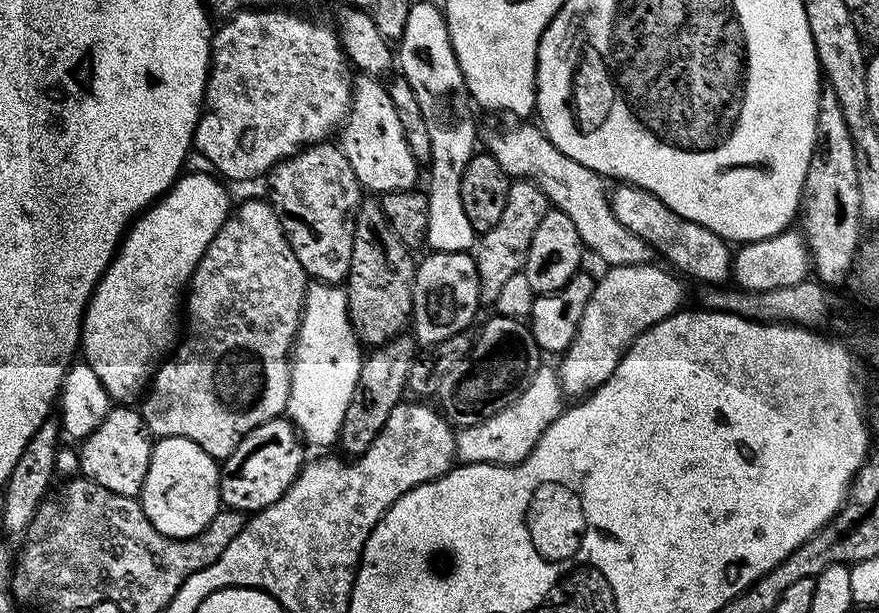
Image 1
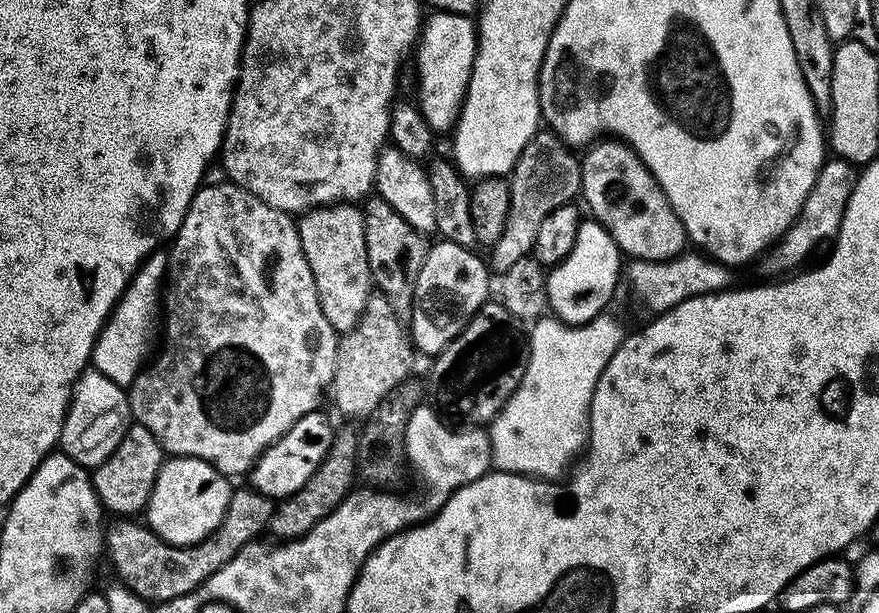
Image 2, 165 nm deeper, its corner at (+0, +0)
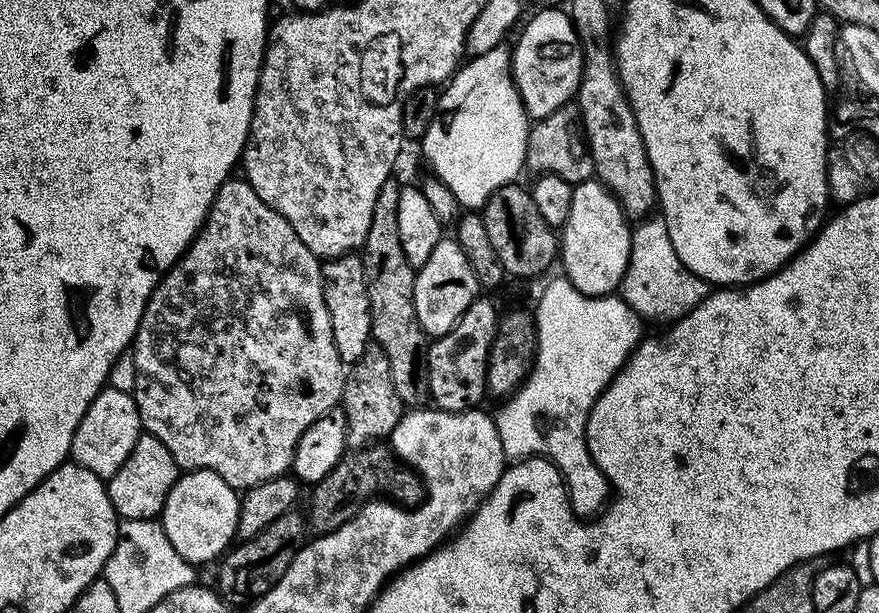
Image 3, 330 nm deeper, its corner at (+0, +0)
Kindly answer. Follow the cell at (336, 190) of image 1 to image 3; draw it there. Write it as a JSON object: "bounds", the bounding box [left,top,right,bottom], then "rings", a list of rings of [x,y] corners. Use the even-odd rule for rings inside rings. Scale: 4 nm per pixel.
{"bounds":[323,254,372,366],"rings":[[[360,254],[337,256],[323,261],[324,301],[330,314],[330,330],[334,334],[334,350],[346,366],[351,366],[362,358],[372,339],[372,319],[370,318],[370,298],[364,269],[364,257]]]}

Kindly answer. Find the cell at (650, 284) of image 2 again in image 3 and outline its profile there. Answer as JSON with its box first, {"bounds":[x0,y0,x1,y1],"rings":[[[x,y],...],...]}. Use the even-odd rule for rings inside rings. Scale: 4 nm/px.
{"bounds":[619,216,712,322],"rings":[[[650,216],[633,227],[631,256],[627,260],[626,274],[619,286],[621,299],[635,310],[636,315],[647,320],[675,322],[701,302],[712,291],[707,280],[700,279],[678,258],[674,244],[662,216]]]}

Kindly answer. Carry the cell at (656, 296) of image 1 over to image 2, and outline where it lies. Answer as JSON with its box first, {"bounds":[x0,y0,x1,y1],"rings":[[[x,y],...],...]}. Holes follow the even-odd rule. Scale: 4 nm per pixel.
{"bounds":[758,158,857,278],"rings":[[[839,158],[825,159],[824,165],[818,170],[818,178],[814,178],[814,186],[796,221],[767,252],[759,257],[758,265],[760,264],[761,270],[768,275],[765,277],[780,278],[785,274],[795,273],[805,263],[803,260],[823,240],[831,241],[840,233],[842,218],[846,214],[846,202],[850,202],[850,194],[856,185],[857,175],[857,165],[850,161]]]}

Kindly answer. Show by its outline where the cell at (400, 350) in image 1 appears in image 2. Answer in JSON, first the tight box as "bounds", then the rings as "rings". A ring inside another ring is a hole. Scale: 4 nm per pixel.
{"bounds":[267,428,358,541],"rings":[[[344,428],[335,433],[332,438],[332,445],[326,454],[326,458],[322,462],[322,466],[318,466],[318,470],[310,476],[310,482],[306,482],[306,486],[302,486],[302,490],[298,490],[293,496],[286,496],[283,500],[276,504],[274,514],[270,518],[267,526],[269,533],[273,532],[277,541],[296,540],[299,536],[304,536],[314,526],[318,526],[318,522],[322,522],[322,518],[326,518],[326,514],[330,514],[338,507],[353,491],[354,485],[358,480],[358,439],[357,429]]]}

